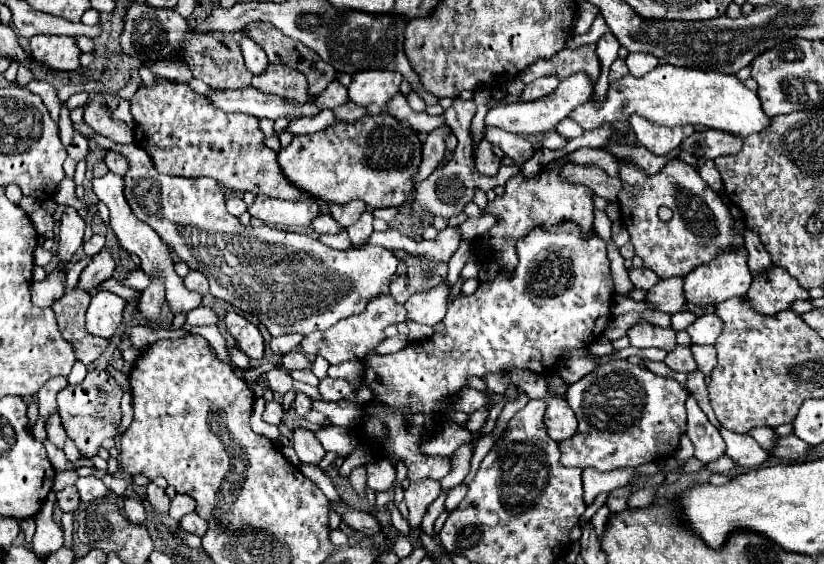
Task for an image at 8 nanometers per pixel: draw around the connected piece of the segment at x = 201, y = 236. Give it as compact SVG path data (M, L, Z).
M74 124L78 132L92 138L96 144L118 150L130 160L130 172L124 176L124 194L138 216L138 220L146 222L166 244L172 248L180 260L184 260L192 270L202 272L210 282L210 294L222 298L236 306L242 312L254 314L272 336L282 334L310 334L316 330L326 330L332 324L354 316L366 308L366 304L380 296L388 294L388 286L392 276L396 274L398 260L394 254L380 246L366 246L366 248L348 248L348 250L334 250L318 242L314 236L296 234L288 230L276 230L262 226L262 244L248 244L256 240L256 234L250 226L242 226L238 218L230 216L226 210L226 198L220 184L214 178L200 176L200 178L178 178L160 174L154 168L154 160L150 160L148 152L136 144L114 144L112 140L104 140L98 134L92 134L86 124Z

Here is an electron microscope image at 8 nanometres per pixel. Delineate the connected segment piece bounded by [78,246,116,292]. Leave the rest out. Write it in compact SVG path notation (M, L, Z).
M106 246L84 268L84 272L80 276L80 282L78 282L78 288L86 290L86 292L94 292L98 284L102 284L104 280L112 278L114 268L116 268L116 262L112 258L112 250Z

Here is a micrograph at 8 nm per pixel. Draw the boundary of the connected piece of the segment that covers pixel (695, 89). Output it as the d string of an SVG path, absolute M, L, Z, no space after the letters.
M664 64L654 68L654 72L634 78L632 74L610 84L604 100L588 100L568 114L584 130L600 128L602 124L614 126L618 122L628 122L632 114L646 118L660 126L684 126L702 124L716 130L726 130L746 138L748 134L766 128L770 118L762 112L756 92L748 90L736 76L704 72L694 68L682 68L674 64Z

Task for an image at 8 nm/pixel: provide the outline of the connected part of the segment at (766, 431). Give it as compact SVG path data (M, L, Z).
M752 428L752 430L750 430L750 436L752 436L758 444L762 444L762 448L764 448L768 454L772 454L770 450L774 450L774 442L778 440L778 434L776 434L772 428Z

